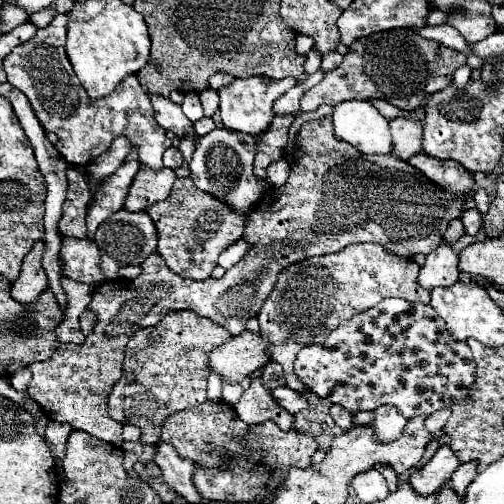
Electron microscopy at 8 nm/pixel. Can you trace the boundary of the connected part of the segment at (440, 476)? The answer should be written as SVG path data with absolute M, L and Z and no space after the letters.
M441 446L423 468L411 474L407 482L421 496L431 496L441 484L449 482L449 476L455 472L457 466L457 458L449 452L447 446Z

